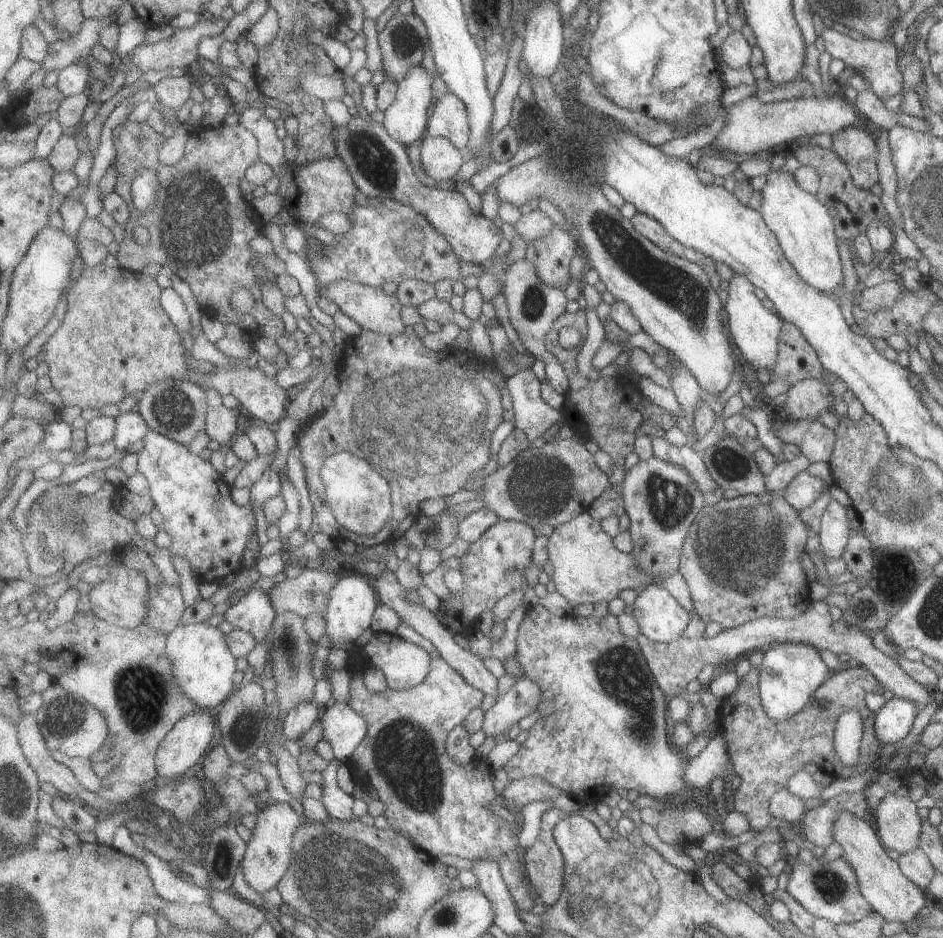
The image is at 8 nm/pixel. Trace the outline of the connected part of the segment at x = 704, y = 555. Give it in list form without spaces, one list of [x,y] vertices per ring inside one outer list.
[[[768,492],[767,494],[747,494],[740,495],[732,500],[723,498],[716,504],[706,505],[704,510],[701,510],[699,517],[690,530],[689,537],[685,542],[684,549],[681,554],[680,572],[687,580],[691,596],[695,604],[695,615],[700,617],[705,623],[717,622],[723,629],[731,629],[745,625],[747,622],[756,621],[765,616],[782,617],[782,618],[797,618],[809,609],[813,603],[809,596],[809,580],[805,574],[805,568],[801,564],[801,554],[805,552],[807,540],[809,540],[809,530],[805,526],[805,522],[801,520],[799,511],[795,510],[782,494],[777,492]]]

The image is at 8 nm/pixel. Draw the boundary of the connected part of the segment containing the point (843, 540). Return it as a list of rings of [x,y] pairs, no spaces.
[[[831,499],[823,510],[818,534],[823,558],[841,558],[841,552],[849,540],[848,525],[845,508]]]

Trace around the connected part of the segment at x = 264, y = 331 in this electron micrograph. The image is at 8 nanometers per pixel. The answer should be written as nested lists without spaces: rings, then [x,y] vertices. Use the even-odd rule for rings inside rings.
[[[130,119],[125,122],[125,124],[121,124],[115,131],[114,131],[114,144],[117,150],[117,157],[115,160],[115,166],[117,166],[117,187],[116,193],[124,200],[127,204],[129,211],[130,211],[130,218],[128,223],[126,224],[126,232],[125,238],[120,245],[120,249],[116,256],[118,257],[119,267],[132,271],[144,271],[147,266],[150,264],[161,264],[164,266],[165,270],[171,270],[177,277],[181,278],[183,282],[189,284],[188,286],[192,290],[193,295],[197,299],[197,303],[201,307],[201,311],[205,315],[210,315],[213,318],[217,318],[223,324],[235,324],[239,326],[243,331],[248,332],[259,332],[261,337],[270,337],[270,338],[278,338],[283,337],[286,335],[285,332],[285,322],[283,322],[281,316],[277,316],[275,312],[272,312],[265,306],[262,300],[262,278],[266,279],[266,282],[271,282],[271,284],[277,284],[276,279],[278,277],[277,274],[273,274],[273,272],[268,272],[262,264],[260,263],[259,256],[251,250],[251,246],[249,246],[249,242],[255,238],[255,236],[261,234],[261,227],[263,225],[261,217],[256,213],[256,211],[252,208],[249,201],[243,198],[243,190],[241,189],[241,182],[244,181],[246,178],[247,170],[255,163],[260,161],[260,146],[257,141],[256,135],[252,134],[249,130],[246,130],[239,122],[236,124],[221,124],[216,128],[207,128],[202,129],[198,128],[191,134],[191,138],[189,138],[189,142],[185,146],[185,156],[177,162],[175,165],[165,165],[159,162],[159,152],[161,152],[161,148],[163,148],[163,144],[167,142],[167,138],[163,136],[163,134],[157,134],[149,124],[146,123],[138,123],[133,122]],[[141,170],[153,170],[164,174],[164,178],[161,180],[161,189],[159,194],[159,200],[157,200],[157,205],[154,210],[151,212],[141,212],[139,208],[134,206],[132,200],[132,186],[133,182],[136,181],[137,176]],[[137,228],[147,228],[149,232],[151,232],[151,242],[149,244],[145,244],[145,246],[141,246],[141,244],[137,244],[137,240],[135,240],[135,230]],[[239,290],[249,290],[249,292],[255,295],[255,300],[257,300],[257,304],[255,304],[255,308],[253,308],[253,312],[237,312],[237,310],[233,310],[232,300],[235,293]]]

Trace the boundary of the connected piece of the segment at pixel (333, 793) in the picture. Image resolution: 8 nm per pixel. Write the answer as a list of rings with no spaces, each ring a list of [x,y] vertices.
[[[337,758],[329,761],[329,766],[322,773],[322,802],[325,804],[330,817],[339,820],[351,820],[353,815],[353,806],[356,800],[353,795],[344,792],[338,784],[338,770],[342,761]]]

